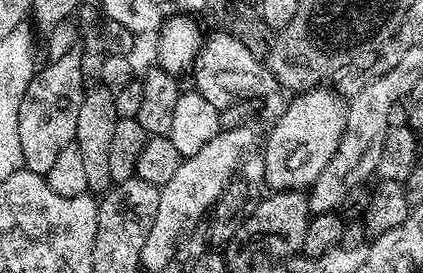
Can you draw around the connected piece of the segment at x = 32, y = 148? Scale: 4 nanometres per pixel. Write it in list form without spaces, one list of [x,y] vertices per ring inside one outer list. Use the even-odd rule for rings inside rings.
[[[74,50],[63,54],[63,58],[46,63],[41,68],[45,76],[40,76],[38,71],[33,75],[33,80],[30,85],[27,86],[26,92],[29,96],[33,96],[33,100],[26,100],[23,98],[22,102],[25,103],[25,108],[20,106],[19,108],[19,142],[25,140],[25,149],[22,150],[22,165],[28,168],[33,164],[30,172],[34,168],[41,168],[39,171],[40,176],[46,176],[51,170],[49,164],[55,163],[53,156],[59,155],[59,150],[63,150],[63,146],[74,143],[77,138],[77,123],[79,122],[79,106],[83,106],[83,98],[87,91],[86,81],[83,80],[80,84],[77,84],[77,57],[81,54],[80,51]]]

